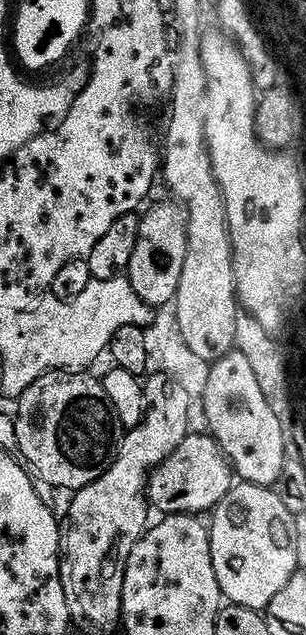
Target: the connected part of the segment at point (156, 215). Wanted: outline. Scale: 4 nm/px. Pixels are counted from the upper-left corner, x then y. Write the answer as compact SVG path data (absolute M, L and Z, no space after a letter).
M179 202L159 204L151 208L139 223L137 250L129 262L125 276L144 300L148 308L158 310L162 304L170 305L181 286L181 274L187 257L187 213Z

